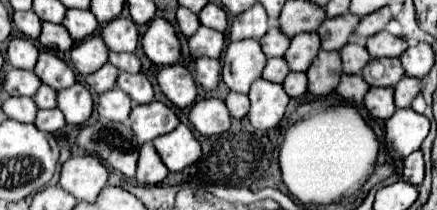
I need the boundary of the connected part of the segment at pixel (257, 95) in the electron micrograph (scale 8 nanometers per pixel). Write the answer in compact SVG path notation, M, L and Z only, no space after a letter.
M258 78L252 84L248 98L252 104L248 112L248 120L258 130L274 128L282 120L284 110L290 102L290 96L286 94L282 84L274 84L264 78Z

